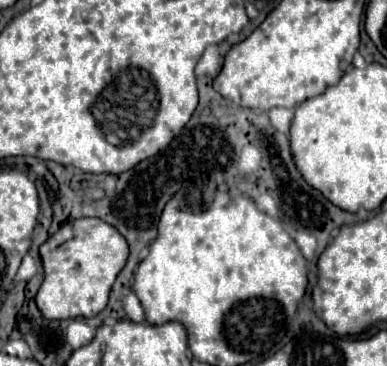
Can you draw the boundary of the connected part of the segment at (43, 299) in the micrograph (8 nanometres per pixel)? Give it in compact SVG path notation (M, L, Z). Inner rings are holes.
M82 217L68 221L40 245L40 259L44 267L44 281L36 293L36 305L46 319L94 317L108 305L108 295L116 275L128 259L128 243L112 225Z

